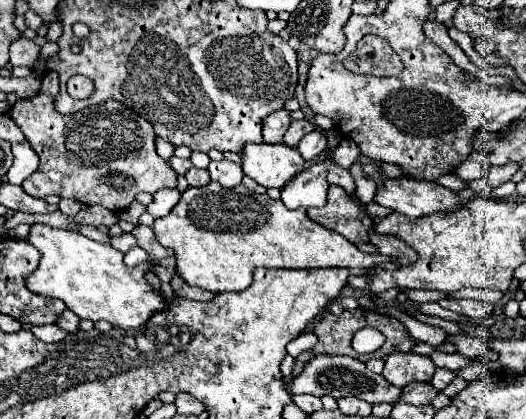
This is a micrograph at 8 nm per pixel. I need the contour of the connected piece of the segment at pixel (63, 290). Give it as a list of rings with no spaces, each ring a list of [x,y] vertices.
[[[32,224],[28,242],[32,242],[38,248],[40,264],[38,264],[36,272],[28,278],[26,286],[34,294],[60,298],[82,320],[92,320],[92,322],[106,320],[114,328],[128,330],[128,328],[138,328],[138,326],[146,324],[156,312],[164,312],[168,308],[168,302],[164,300],[164,296],[160,296],[146,280],[146,274],[154,270],[152,262],[144,262],[134,268],[128,268],[122,260],[124,254],[114,250],[110,244],[100,244],[100,242],[94,242],[94,240],[78,234],[78,232],[60,230],[60,228],[52,228],[52,226],[44,226],[44,224]]]

